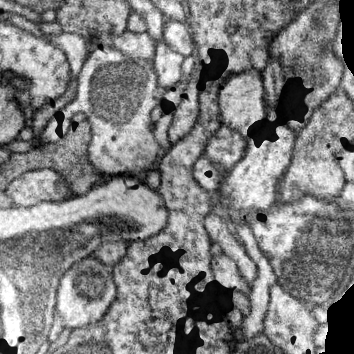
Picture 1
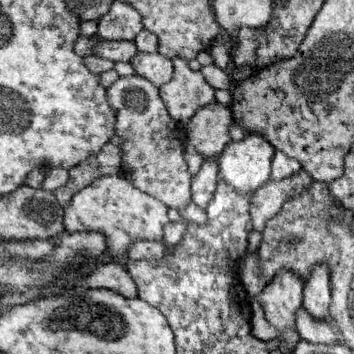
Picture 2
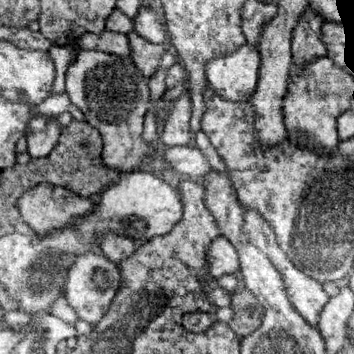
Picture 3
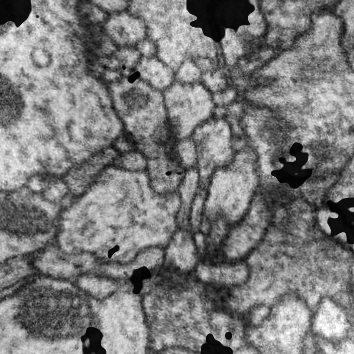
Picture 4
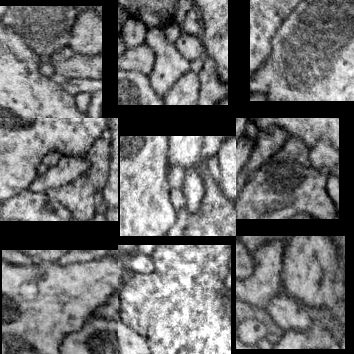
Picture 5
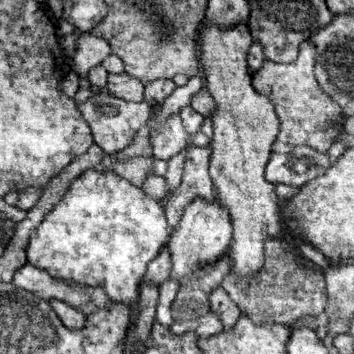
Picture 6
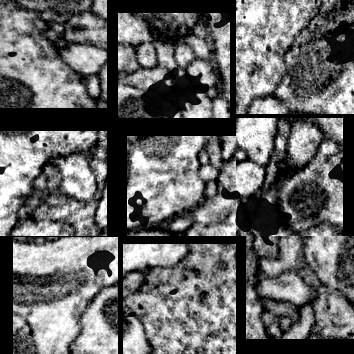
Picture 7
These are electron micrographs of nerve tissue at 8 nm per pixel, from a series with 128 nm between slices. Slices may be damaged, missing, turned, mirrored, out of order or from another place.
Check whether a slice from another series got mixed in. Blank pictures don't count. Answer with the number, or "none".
none

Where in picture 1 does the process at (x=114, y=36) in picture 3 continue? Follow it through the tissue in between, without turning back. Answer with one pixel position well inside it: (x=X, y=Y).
(x=136, y=46)

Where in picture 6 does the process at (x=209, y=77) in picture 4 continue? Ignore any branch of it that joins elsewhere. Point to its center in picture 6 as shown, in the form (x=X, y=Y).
(x=204, y=104)

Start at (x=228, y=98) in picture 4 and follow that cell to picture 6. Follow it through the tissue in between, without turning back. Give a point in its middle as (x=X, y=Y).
(x=192, y=122)

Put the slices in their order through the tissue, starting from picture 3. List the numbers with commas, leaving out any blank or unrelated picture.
3, 1, 7, 5, 2, 4, 6

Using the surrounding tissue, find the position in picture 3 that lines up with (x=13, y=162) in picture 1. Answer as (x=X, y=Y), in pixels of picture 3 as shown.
(x=9, y=175)

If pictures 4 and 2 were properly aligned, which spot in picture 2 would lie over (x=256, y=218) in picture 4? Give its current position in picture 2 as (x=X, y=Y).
(x=263, y=216)

